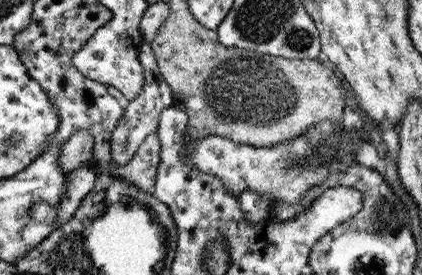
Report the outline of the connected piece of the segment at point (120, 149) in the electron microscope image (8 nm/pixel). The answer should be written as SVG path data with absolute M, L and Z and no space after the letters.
M144 42L141 45L140 53L138 54L141 67L144 71L145 81L142 92L133 100L126 101L126 113L122 117L122 121L116 125L111 135L111 158L118 165L126 166L130 163L137 153L137 149L142 145L142 142L158 128L160 121L160 113L165 107L174 105L174 96L170 87L166 84L162 72L158 68L156 55L152 52L149 42Z

